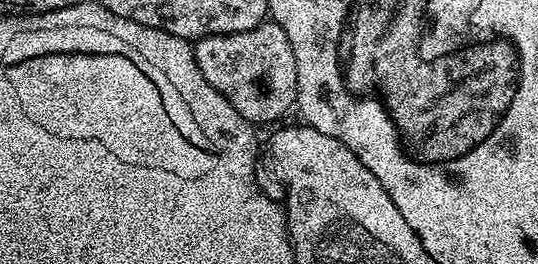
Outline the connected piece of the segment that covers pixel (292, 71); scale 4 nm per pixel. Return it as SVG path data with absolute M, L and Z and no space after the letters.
M272 20L260 22L255 28L247 32L234 34L216 34L206 38L196 39L192 43L193 55L199 64L199 72L225 97L231 104L234 114L245 119L246 122L260 124L260 122L280 123L285 113L294 109L297 101L297 69L295 68L295 52L291 52L291 40L287 40L287 32L279 28L279 24Z

